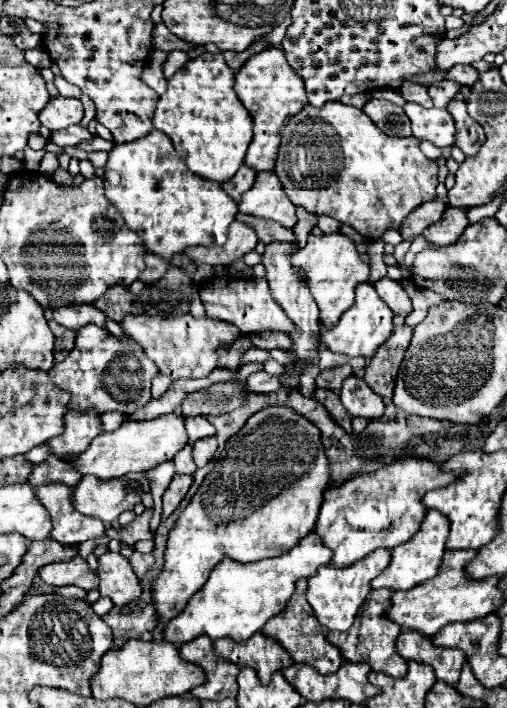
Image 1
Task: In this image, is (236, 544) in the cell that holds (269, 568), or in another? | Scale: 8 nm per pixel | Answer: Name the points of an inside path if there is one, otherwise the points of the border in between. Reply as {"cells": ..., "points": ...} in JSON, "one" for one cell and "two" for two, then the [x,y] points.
{"cells":"two","points":[[211,575],[211,572],[225,558],[230,558],[235,562],[243,564],[258,562],[265,558],[282,556],[300,543]]}

